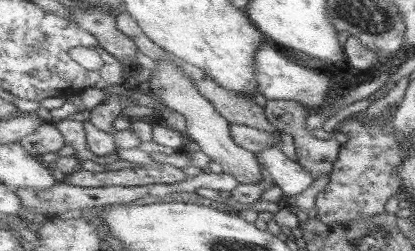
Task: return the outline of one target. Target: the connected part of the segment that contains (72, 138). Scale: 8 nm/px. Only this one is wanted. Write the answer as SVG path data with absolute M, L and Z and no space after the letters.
M62 119L54 122L55 126L64 134L66 145L75 150L75 157L81 161L92 161L104 167L105 164L118 160L116 153L96 156L88 150L85 121Z

